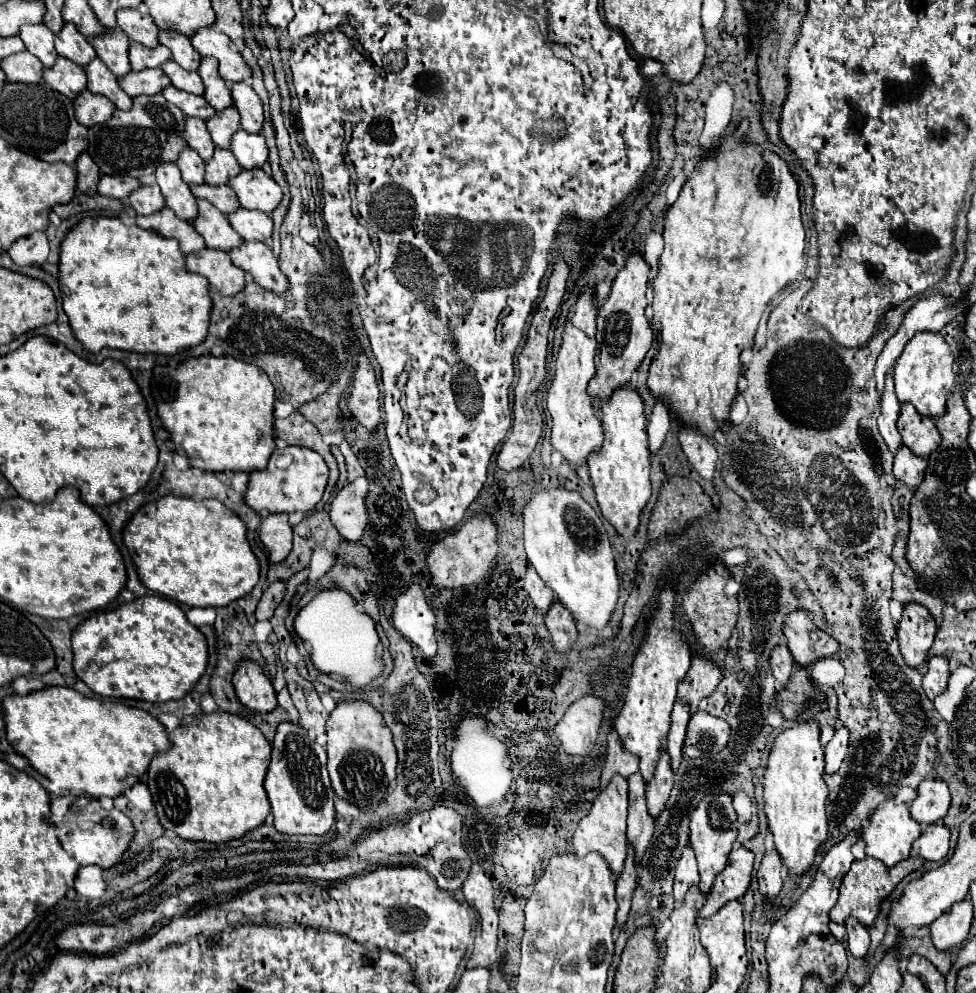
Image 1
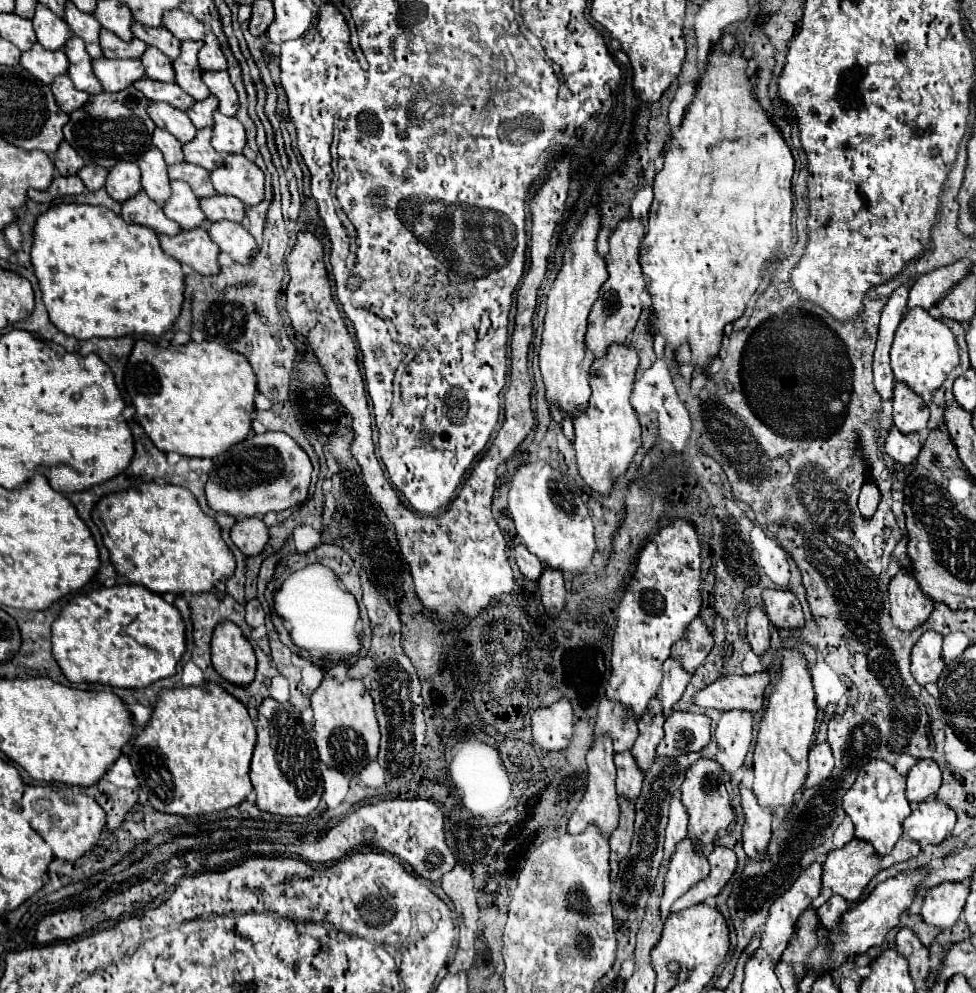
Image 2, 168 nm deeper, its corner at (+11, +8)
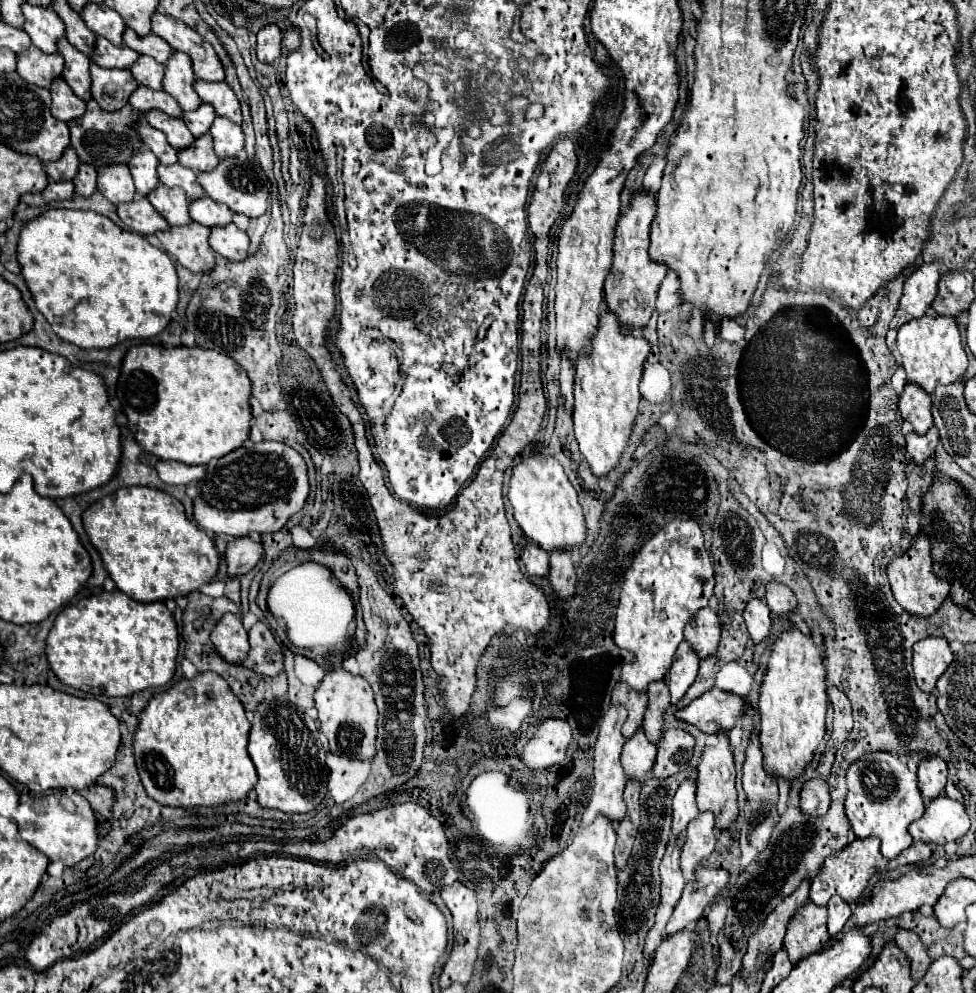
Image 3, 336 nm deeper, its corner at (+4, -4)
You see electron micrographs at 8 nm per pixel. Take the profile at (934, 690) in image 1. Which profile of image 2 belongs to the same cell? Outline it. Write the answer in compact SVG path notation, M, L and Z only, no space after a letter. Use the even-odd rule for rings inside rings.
M925 631L915 643L911 651L911 673L919 685L935 683L941 669L945 667L941 641L943 637L937 631Z

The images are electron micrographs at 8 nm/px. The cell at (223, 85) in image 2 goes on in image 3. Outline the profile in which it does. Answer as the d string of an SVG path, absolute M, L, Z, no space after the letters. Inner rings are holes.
M196 81L194 89L204 103L214 105L214 109L220 117L228 117L232 123L238 123L238 125L242 123L240 103L238 103L236 95L232 93L232 87L228 87L224 81L222 83Z

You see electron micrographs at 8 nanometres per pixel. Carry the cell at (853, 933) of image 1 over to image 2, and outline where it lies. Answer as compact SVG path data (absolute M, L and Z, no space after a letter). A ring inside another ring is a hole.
M833 895L825 905L821 905L817 909L817 917L819 917L819 923L827 929L827 927L833 927L837 929L837 921L841 917L841 913L845 913L845 909L849 909L847 901L839 895Z

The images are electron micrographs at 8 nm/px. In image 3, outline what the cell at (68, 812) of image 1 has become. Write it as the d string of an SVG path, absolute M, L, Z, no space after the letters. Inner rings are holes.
M56 791L50 795L30 797L30 801L18 807L14 819L22 837L32 847L50 857L50 861L62 861L66 867L74 867L98 849L98 819L90 803L80 793Z

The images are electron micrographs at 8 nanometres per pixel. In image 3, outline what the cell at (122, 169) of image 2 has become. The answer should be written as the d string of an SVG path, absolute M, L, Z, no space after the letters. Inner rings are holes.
M110 165L98 171L98 191L114 205L132 203L136 199L134 181L126 165Z

